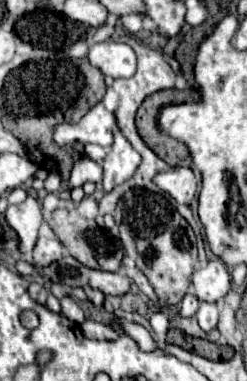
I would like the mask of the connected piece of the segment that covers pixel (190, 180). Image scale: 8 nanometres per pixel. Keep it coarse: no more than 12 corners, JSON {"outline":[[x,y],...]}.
{"outline":[[190,167],[162,171],[152,181],[188,205],[198,185]]}

